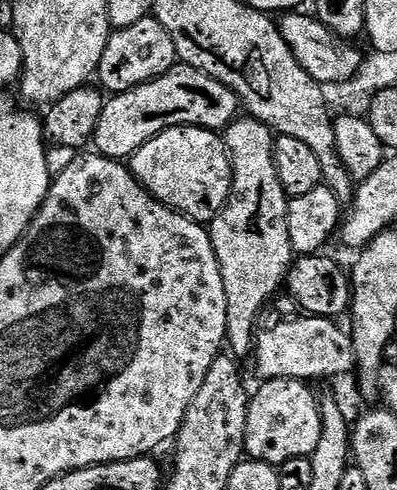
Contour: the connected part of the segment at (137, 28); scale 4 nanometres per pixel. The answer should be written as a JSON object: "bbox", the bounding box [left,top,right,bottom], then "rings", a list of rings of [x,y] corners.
{"bbox":[96,16,178,95],"rings":[[[150,16],[139,20],[139,24],[131,24],[122,30],[114,29],[110,33],[96,77],[101,78],[102,84],[100,83],[100,85],[106,91],[109,89],[110,95],[122,94],[139,84],[147,84],[151,80],[163,76],[178,65],[178,62],[175,44],[171,40],[167,28],[163,28],[163,24],[159,24],[157,18]]]}

